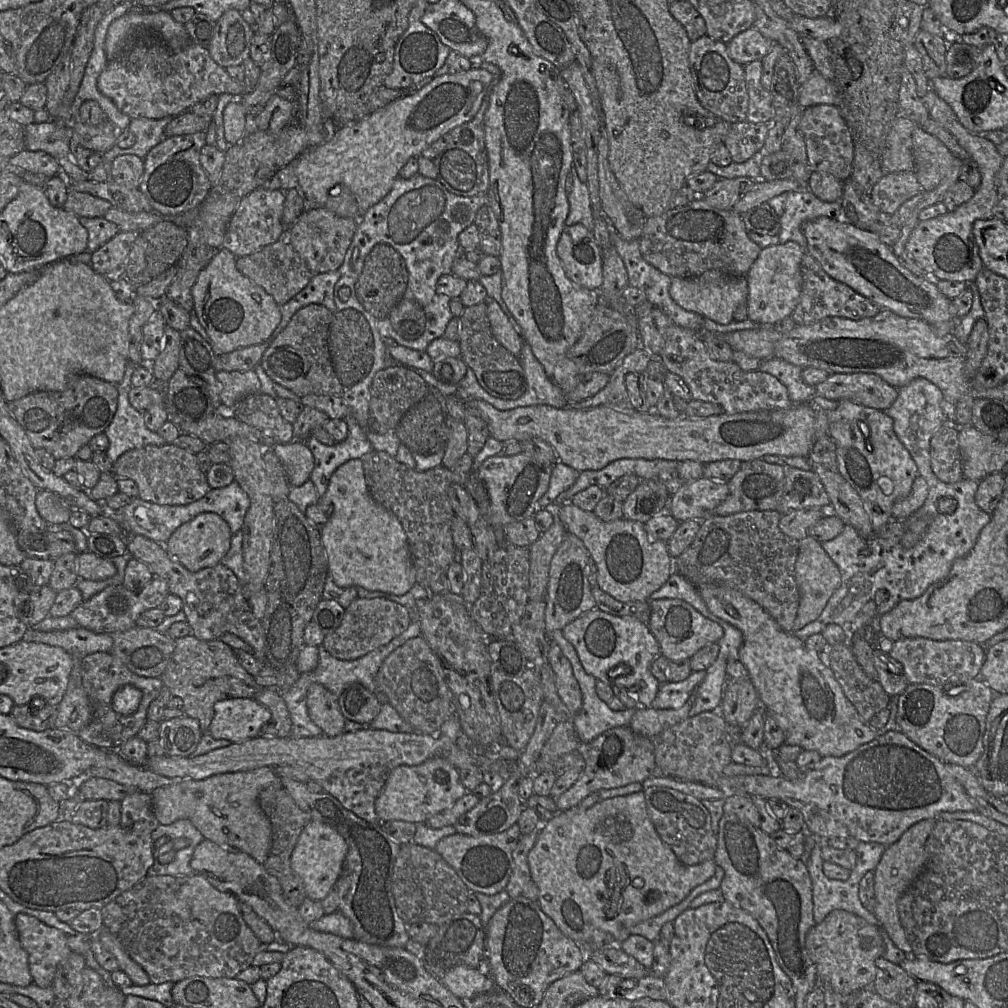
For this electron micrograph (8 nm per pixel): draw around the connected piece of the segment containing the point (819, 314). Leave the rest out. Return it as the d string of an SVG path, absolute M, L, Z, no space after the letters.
M805 251L801 261L801 273L803 282L800 301L790 315L796 326L809 325L826 317L860 320L875 316L880 310L866 297L831 278L807 251Z

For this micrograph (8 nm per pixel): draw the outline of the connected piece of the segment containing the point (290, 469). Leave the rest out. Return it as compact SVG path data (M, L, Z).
M294 440L288 444L275 444L271 450L282 462L291 487L309 480L314 457L306 442Z

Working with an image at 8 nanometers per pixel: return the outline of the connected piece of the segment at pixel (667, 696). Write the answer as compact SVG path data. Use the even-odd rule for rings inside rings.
M692 671L683 681L660 683L658 694L649 707L656 709L679 709L689 699L706 677L706 671Z

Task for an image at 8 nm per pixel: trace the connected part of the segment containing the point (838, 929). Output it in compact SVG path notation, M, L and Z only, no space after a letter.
M845 910L831 911L806 935L805 947L816 966L818 986L829 984L838 994L848 996L862 989L872 989L877 973L876 960L882 958L885 944L881 927Z

